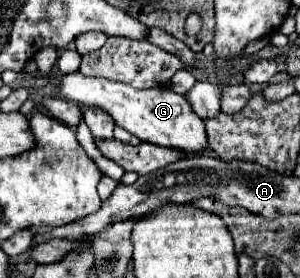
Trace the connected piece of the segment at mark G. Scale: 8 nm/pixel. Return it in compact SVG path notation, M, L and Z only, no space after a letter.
M67 73L63 75L59 83L59 97L73 101L81 107L99 107L105 113L113 117L113 121L129 131L131 135L139 137L141 141L155 143L159 147L173 147L181 151L201 151L207 145L207 133L205 123L197 113L193 111L191 103L185 95L179 95L171 89L145 89L137 91L125 83L111 81L111 79L99 79L99 77L85 77L83 73Z

